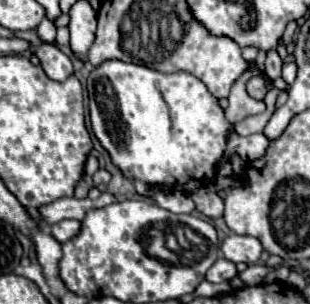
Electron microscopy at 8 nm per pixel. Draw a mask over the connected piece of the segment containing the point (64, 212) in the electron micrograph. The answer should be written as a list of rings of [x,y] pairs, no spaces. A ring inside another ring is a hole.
[[[101,193],[99,199],[91,201],[91,199],[77,199],[77,197],[63,197],[63,199],[57,199],[49,205],[43,205],[39,211],[41,215],[45,217],[45,221],[49,225],[61,221],[61,219],[83,219],[87,215],[87,211],[93,211],[93,209],[99,209],[99,207],[105,207],[109,203],[115,203],[117,197],[111,195],[111,193]]]

